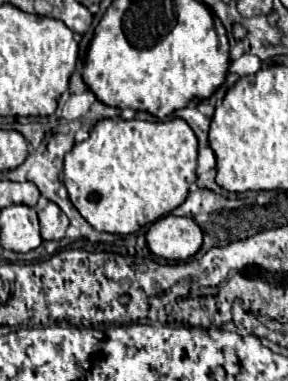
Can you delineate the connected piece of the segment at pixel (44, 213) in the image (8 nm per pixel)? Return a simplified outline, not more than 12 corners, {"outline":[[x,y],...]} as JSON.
{"outline":[[48,202],[38,212],[44,240],[66,236],[68,216]]}

